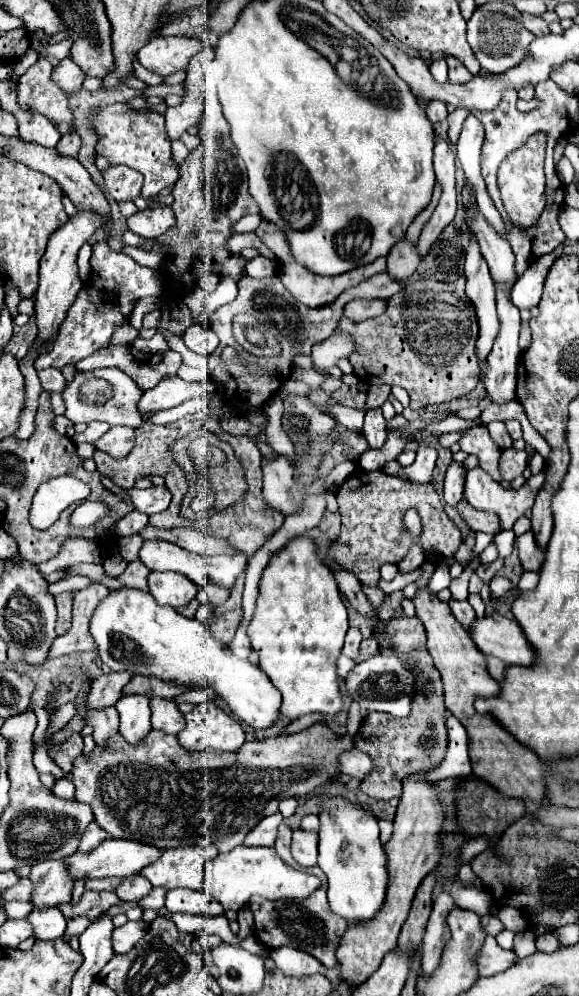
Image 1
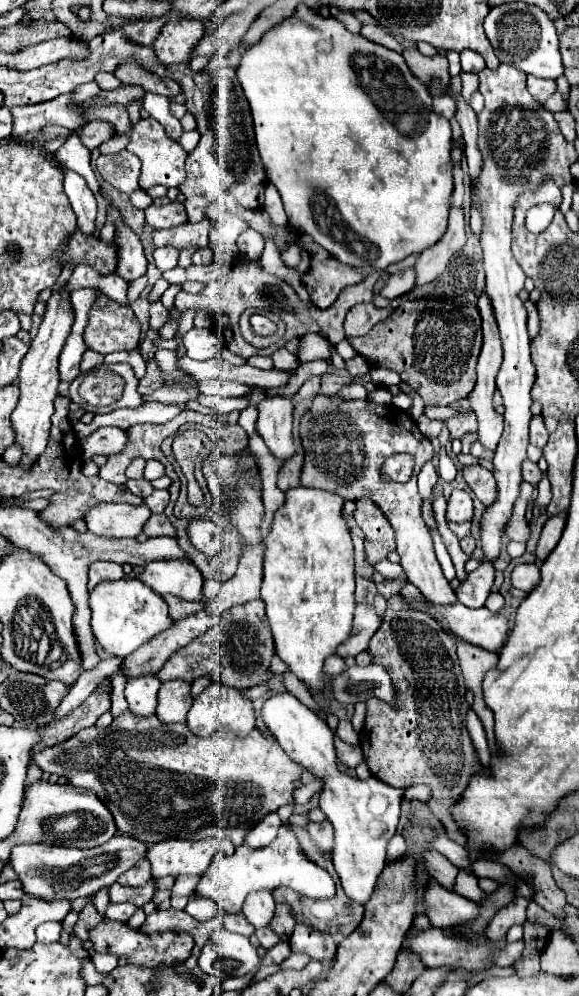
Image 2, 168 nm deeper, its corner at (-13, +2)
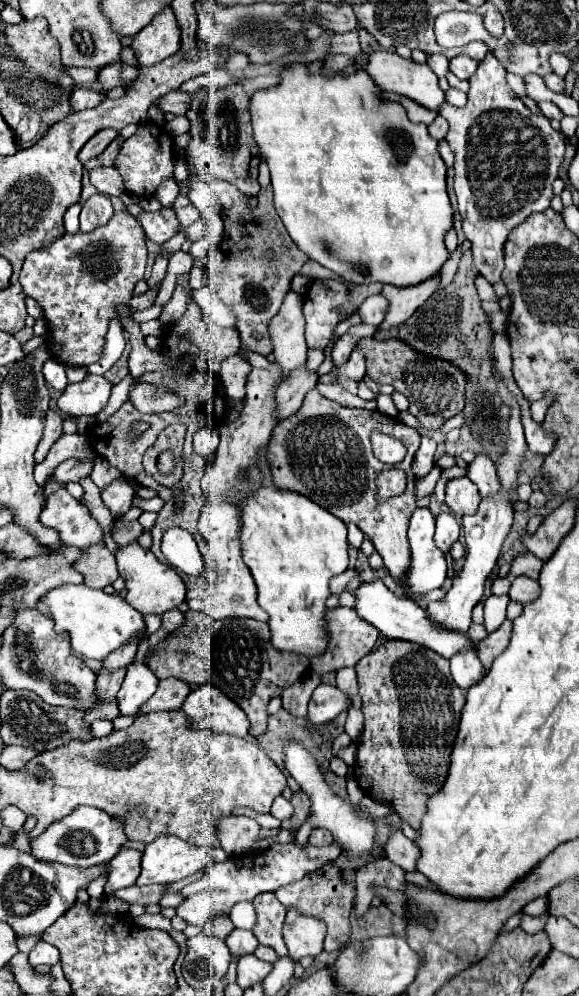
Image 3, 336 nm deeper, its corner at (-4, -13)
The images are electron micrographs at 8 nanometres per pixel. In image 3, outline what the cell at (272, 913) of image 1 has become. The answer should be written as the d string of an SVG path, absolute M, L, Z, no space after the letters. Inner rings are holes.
M332 862L324 864L322 870L306 874L302 880L296 882L296 888L278 888L274 894L286 908L298 908L304 914L312 914L316 918L326 920L326 926L328 926L328 934L324 940L326 952L342 950L348 944L348 940L350 940L350 912L352 912L356 888L354 888L354 884L348 884L342 880L340 870Z

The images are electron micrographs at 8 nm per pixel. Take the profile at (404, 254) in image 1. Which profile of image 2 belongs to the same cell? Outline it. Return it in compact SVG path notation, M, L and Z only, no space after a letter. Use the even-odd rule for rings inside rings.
M405 269L397 275L391 275L391 279L387 281L387 285L379 291L383 297L387 299L395 299L407 291L411 291L415 287L415 269Z

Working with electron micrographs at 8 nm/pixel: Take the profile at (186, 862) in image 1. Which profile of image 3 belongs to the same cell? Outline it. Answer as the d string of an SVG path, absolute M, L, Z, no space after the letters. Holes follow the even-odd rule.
M164 834L146 844L142 856L142 872L136 884L172 884L208 864L212 864L210 848L192 846L172 834Z

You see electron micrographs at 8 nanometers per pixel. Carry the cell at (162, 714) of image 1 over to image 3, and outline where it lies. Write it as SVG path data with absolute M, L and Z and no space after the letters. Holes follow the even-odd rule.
M164 678L164 680L160 680L154 696L140 706L140 712L150 714L150 712L158 712L158 710L178 710L182 706L184 698L188 696L188 692L190 692L190 688L186 682L182 682L178 678Z

